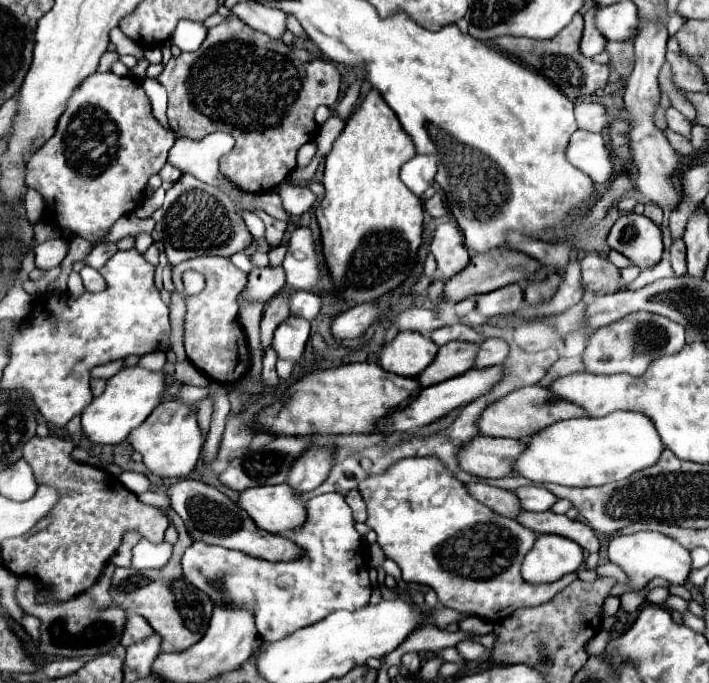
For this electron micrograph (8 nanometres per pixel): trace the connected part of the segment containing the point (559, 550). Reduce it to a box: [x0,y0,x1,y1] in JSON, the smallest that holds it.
[521,535,583,585]

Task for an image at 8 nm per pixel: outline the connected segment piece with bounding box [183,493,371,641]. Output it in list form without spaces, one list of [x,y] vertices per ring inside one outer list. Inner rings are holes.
[[[339,493],[311,497],[305,501],[305,509],[307,519],[303,525],[279,533],[303,549],[299,559],[273,563],[195,541],[183,555],[185,579],[207,593],[215,605],[253,613],[263,641],[279,641],[295,629],[319,623],[337,609],[363,609],[371,597],[371,585],[363,585],[363,577],[359,577],[365,565],[365,541],[353,527],[355,521],[345,497]]]

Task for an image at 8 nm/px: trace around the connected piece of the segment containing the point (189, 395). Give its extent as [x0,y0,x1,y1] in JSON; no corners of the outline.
[178,385,209,403]

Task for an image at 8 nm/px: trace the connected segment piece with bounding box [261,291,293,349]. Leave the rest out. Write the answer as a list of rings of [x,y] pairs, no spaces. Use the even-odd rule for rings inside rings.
[[[281,291],[265,305],[263,319],[261,319],[261,345],[263,345],[263,349],[271,345],[275,327],[285,317],[289,317],[289,299],[291,299],[291,295],[293,295],[293,291]]]

